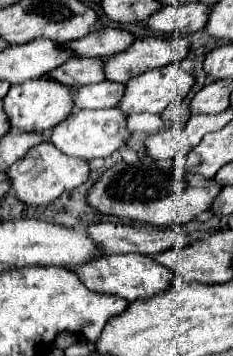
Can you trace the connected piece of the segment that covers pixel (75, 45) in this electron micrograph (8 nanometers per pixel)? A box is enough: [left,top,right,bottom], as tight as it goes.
[68,27,136,57]

